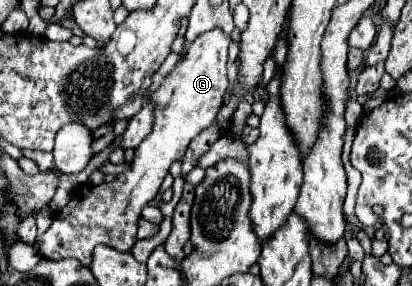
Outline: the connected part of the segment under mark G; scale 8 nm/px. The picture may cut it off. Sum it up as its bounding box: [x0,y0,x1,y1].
[37,29,231,267]

